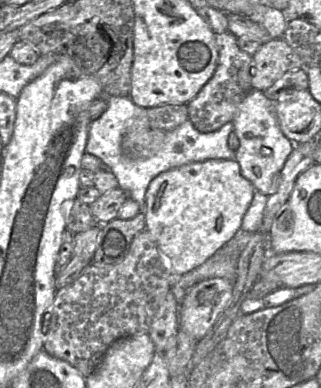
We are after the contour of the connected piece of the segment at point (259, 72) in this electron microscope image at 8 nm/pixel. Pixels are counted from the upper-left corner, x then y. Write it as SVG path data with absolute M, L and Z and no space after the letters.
M283 37L261 44L251 58L251 84L260 91L268 89L286 72L304 67L302 59Z

